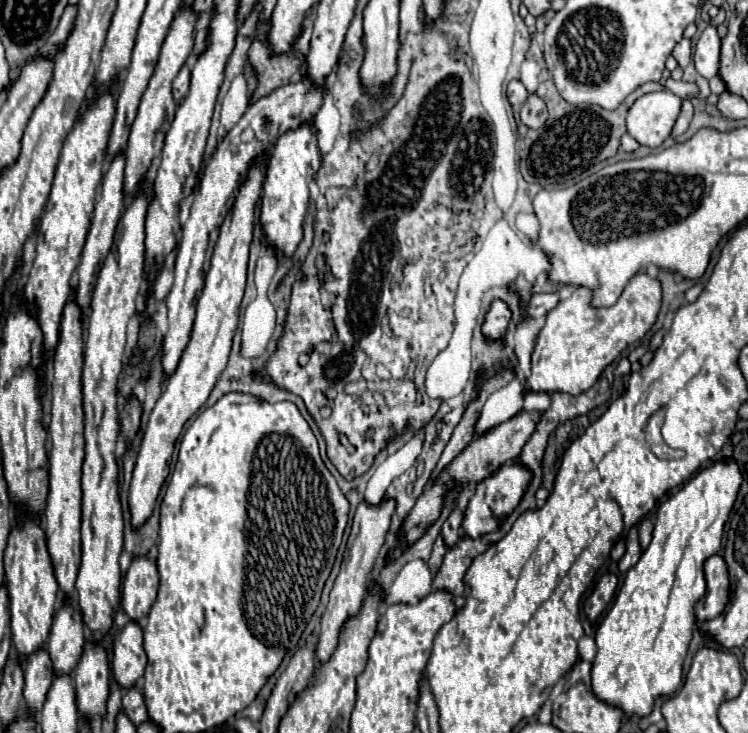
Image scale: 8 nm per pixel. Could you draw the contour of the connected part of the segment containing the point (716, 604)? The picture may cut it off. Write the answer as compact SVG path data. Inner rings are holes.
M716 554L716 556L710 556L706 560L704 576L706 576L708 588L706 588L704 598L696 604L698 622L716 618L722 612L722 608L728 600L728 590L730 590L730 578L728 578L726 562L722 556Z

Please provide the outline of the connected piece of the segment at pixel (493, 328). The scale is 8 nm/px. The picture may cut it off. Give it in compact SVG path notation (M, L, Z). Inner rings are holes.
M494 300L490 312L486 314L486 320L482 324L482 332L488 338L500 338L508 326L510 320L510 310L502 300Z

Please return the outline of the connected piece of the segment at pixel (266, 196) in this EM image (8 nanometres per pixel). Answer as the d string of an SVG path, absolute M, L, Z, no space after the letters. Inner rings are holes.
M302 122L300 126L284 132L272 152L268 162L268 172L262 190L262 210L260 220L264 228L264 240L270 242L278 252L292 254L302 240L302 218L308 208L308 184L322 166L322 154L316 142L316 132L312 122Z

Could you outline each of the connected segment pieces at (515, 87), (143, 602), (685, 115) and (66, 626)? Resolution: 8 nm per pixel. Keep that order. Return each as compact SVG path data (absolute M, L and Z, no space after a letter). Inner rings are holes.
M512 80L512 82L508 84L506 94L508 94L508 100L510 100L510 104L512 104L514 108L520 108L520 106L528 100L528 96L530 96L530 92L524 88L524 84L522 84L520 80Z
M134 558L122 584L122 608L132 622L148 616L158 594L158 572L150 558Z
M684 100L684 102L682 102L682 112L680 112L680 116L678 116L678 120L676 120L676 126L674 126L674 134L686 132L688 124L690 124L690 120L692 120L692 114L694 114L692 102L690 102L690 100Z
M64 604L54 616L54 624L46 642L46 652L54 660L54 676L58 672L72 674L74 664L78 664L78 656L82 656L82 648L86 646L82 614L76 606Z

